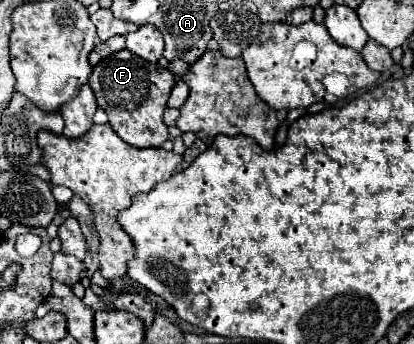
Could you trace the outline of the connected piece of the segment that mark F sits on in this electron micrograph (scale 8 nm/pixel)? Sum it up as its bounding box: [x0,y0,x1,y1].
[89,50,177,148]

